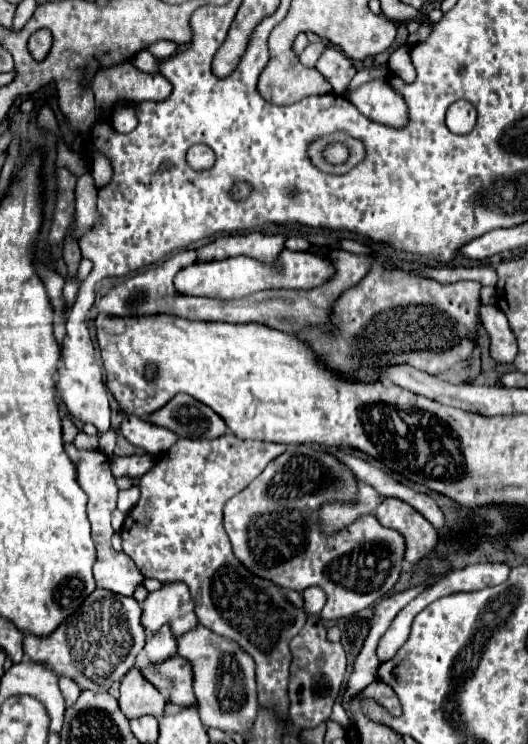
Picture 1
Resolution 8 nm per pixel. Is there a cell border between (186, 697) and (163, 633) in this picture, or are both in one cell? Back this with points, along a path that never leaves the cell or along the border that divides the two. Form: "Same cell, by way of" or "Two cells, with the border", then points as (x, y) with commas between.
Two cells, with the border (150, 663), (163, 663), (164, 660), (170, 659), (177, 653)

